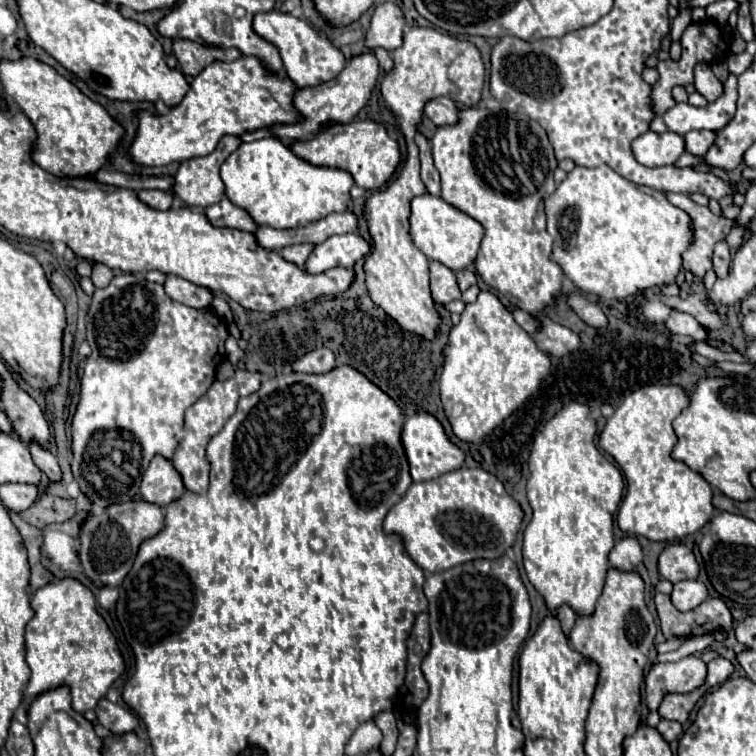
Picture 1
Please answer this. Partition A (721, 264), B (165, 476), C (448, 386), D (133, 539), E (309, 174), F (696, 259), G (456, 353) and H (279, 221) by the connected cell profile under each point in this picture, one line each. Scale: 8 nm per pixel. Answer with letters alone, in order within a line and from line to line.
A
B
C G
D
E H
F

